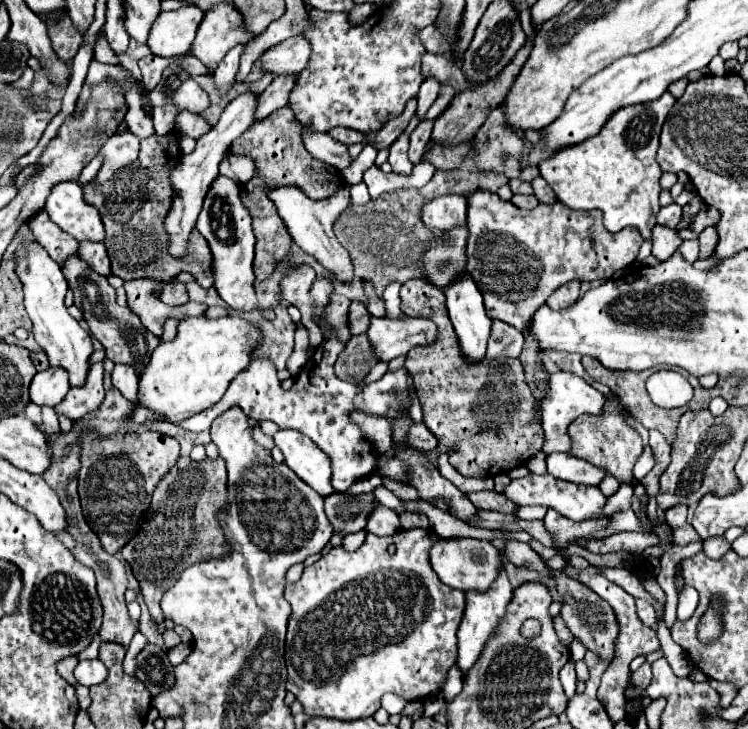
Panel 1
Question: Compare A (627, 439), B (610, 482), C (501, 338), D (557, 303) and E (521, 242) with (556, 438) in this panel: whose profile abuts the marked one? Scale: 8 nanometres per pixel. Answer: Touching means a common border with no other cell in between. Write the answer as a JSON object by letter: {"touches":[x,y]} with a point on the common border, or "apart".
{"A":{"touches":[577,417]},"B":"apart","C":"apart","D":"apart","E":{"touches":[544,399]}}

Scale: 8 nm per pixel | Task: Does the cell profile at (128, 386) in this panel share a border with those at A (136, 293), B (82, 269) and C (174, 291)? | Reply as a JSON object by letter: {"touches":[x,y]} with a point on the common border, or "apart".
{"A":"apart","B":{"touches":[129,365]},"C":"apart"}

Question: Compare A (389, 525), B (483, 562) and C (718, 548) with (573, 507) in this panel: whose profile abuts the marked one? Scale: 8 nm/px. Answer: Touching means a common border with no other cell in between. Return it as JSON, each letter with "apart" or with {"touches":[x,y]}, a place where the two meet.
{"A":"apart","B":"apart","C":"apart"}

